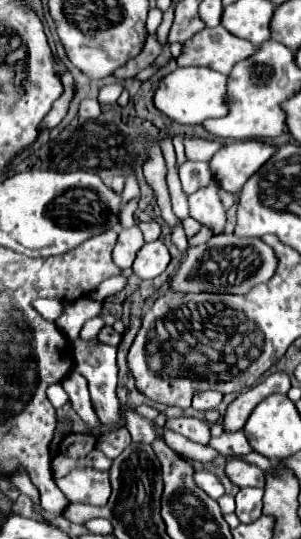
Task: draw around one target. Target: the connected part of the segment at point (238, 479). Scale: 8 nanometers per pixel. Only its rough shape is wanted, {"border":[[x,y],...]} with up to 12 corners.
{"border":[[228,460],[226,476],[238,488],[264,488],[264,472],[244,460]]}

